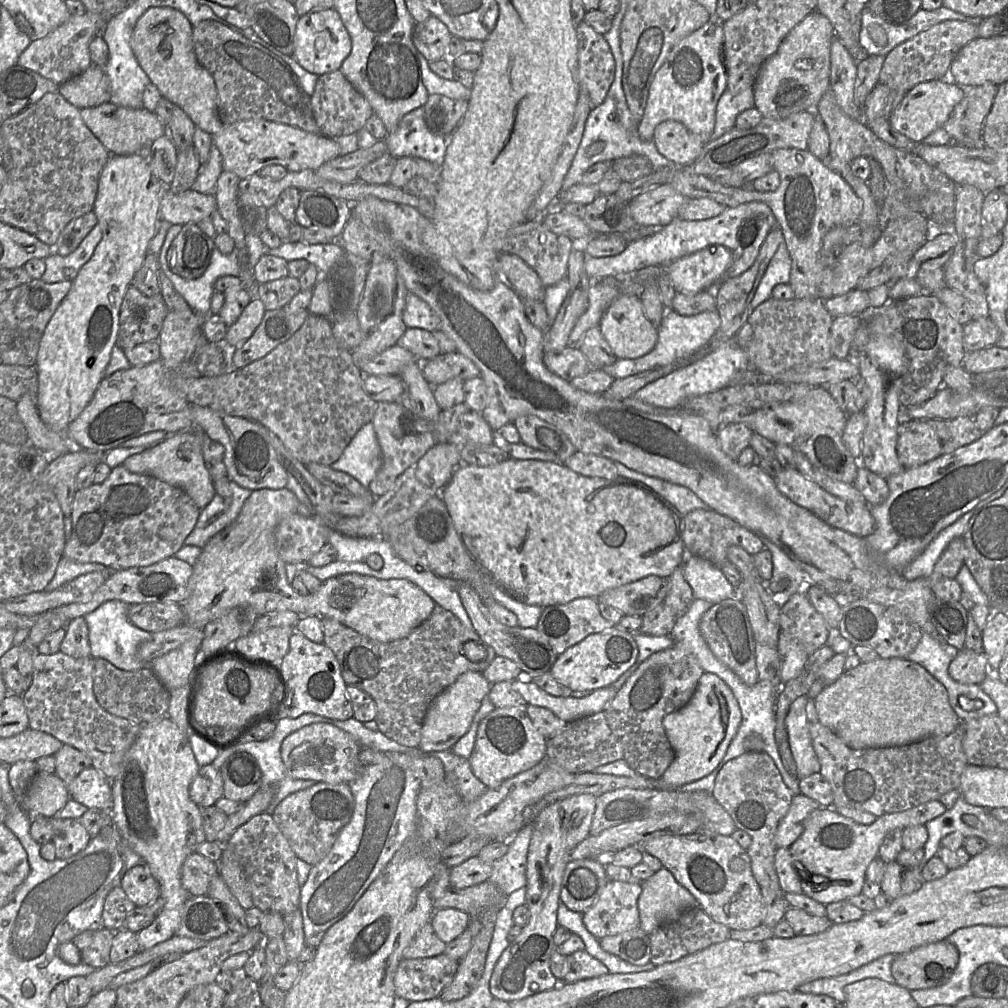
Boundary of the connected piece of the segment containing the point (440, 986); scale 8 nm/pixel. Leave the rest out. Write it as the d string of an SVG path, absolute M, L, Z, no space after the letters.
M445 953L429 958L402 958L394 975L395 994L409 1002L437 998L452 982L458 965Z

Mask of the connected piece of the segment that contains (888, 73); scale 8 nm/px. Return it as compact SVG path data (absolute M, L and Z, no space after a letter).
M957 20L943 21L928 28L896 46L885 56L879 84L908 92L920 83L946 78L957 53L977 38L977 32L977 25Z

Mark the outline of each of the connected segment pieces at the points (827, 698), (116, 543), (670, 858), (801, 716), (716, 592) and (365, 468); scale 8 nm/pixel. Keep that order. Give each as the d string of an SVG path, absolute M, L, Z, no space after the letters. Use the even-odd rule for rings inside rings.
M878 657L877 659L869 662L862 662L856 668L845 671L834 683L826 685L813 701L819 721L834 732L844 743L854 749L903 746L928 737L942 737L949 735L955 731L960 724L962 724L960 718L949 703L948 692L945 686L932 674L930 674L923 666L916 662L910 661L907 658Z
M124 465L111 469L107 479L75 492L72 528L65 542L63 557L79 563L100 563L111 570L142 567L173 556L183 545L197 522L200 509L182 489L149 475L135 474Z
M699 832L681 836L661 836L635 845L660 860L677 882L685 887L715 922L731 930L749 930L763 923L765 904L761 887L751 868L747 850L731 836Z
M807 695L797 697L790 704L785 717L788 742L795 761L797 777L800 780L820 772L820 763L813 748L807 724L807 701Z
M687 556L683 573L695 599L715 604L738 596L738 590L729 583L721 569L706 559Z
M368 423L356 433L340 458L330 467L349 474L363 487L368 488L382 465L382 450L373 425Z

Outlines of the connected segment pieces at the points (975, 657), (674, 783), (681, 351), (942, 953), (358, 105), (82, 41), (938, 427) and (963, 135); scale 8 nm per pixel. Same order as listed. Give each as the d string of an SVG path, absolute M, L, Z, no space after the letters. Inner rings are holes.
M963 648L951 661L949 675L964 684L981 684L991 673L988 658L983 651L975 652Z
M704 672L690 701L662 721L675 758L660 779L658 789L678 789L713 772L725 756L742 720L737 699L714 673Z
M666 310L662 321L657 326L658 338L653 350L639 358L617 359L613 364L603 367L602 370L614 379L618 379L673 363L690 363L692 361L689 359L712 338L719 326L720 317L717 310L705 311L691 316L680 315L673 310Z
M941 940L899 954L892 962L895 984L909 991L944 985L959 961L955 945Z
M340 70L318 77L311 95L311 107L321 134L333 139L357 133L365 127L367 120L374 114L367 99L353 87Z
M85 11L81 15L71 17L45 37L32 40L28 47L19 55L18 64L41 76L62 84L72 77L85 71L91 64L89 45L91 40L101 33L101 28L109 21L105 15Z
M973 417L954 419L905 419L899 426L896 445L897 456L905 469L930 462L942 455L977 441L984 434Z
M987 83L965 88L965 96L956 105L944 129L951 143L965 147L981 145L981 133L993 105L998 85Z

